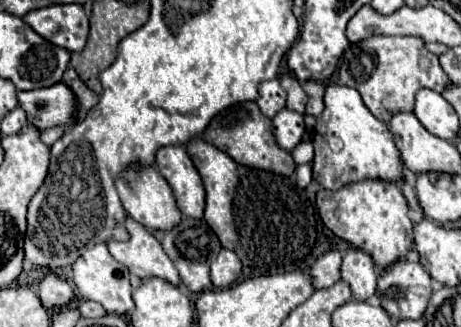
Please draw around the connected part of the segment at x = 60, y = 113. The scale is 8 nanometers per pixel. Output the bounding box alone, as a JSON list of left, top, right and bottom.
[18,81,74,129]

